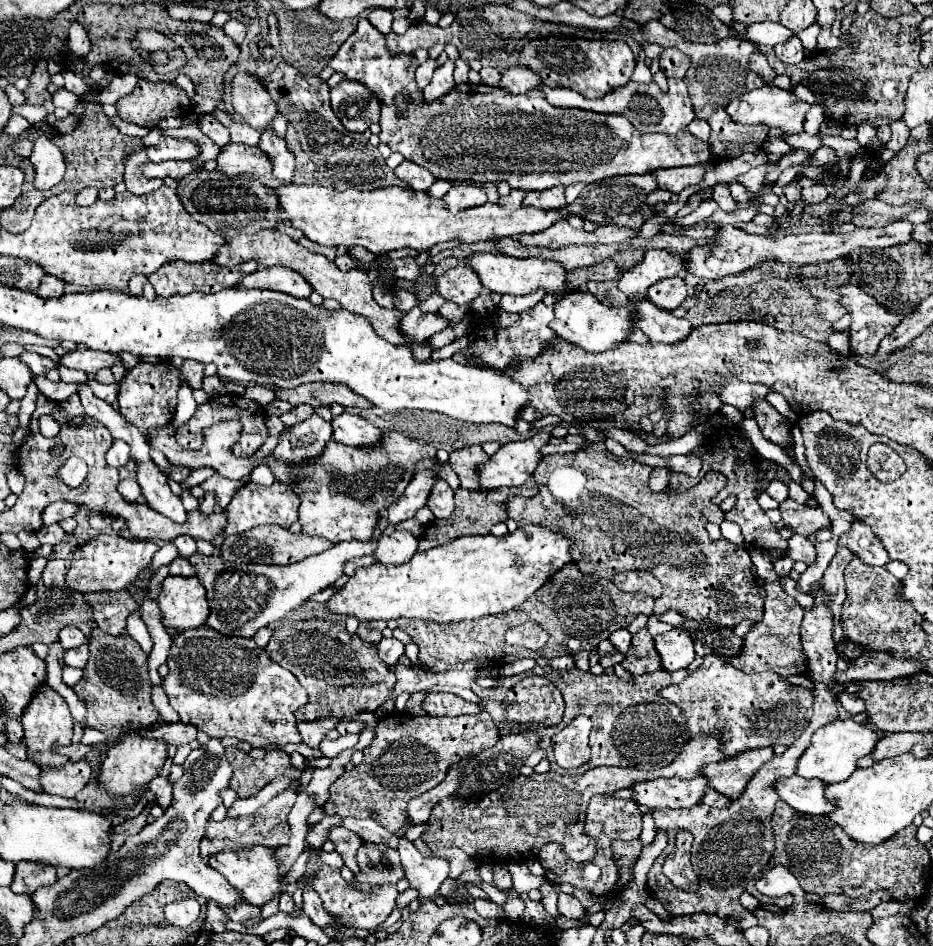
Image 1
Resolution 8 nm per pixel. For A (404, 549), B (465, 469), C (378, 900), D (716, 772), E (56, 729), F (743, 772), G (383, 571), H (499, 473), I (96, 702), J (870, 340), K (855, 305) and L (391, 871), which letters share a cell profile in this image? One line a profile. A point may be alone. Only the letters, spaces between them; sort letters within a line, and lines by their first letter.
A
B
C
D F
E
G
H
I
J K
L

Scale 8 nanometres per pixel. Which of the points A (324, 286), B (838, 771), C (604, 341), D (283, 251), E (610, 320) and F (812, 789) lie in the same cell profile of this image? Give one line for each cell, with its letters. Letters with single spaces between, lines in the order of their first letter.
A D
B
C E
F

